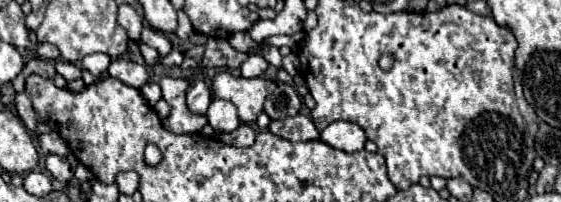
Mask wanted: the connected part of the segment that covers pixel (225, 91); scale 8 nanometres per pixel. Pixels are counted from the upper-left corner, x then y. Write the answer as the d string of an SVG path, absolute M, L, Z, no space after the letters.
M223 70L213 76L211 92L215 98L229 100L237 106L239 120L243 124L253 124L257 116L263 112L265 98L275 90L275 82L263 76L257 78L241 78Z

